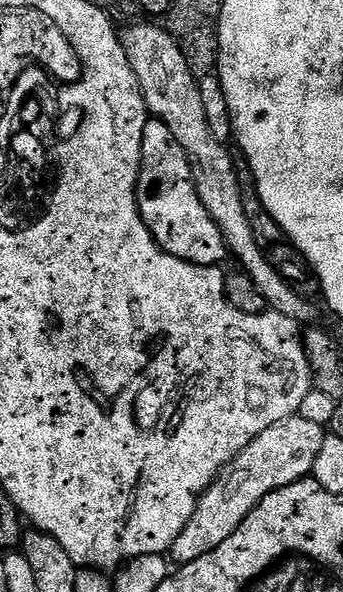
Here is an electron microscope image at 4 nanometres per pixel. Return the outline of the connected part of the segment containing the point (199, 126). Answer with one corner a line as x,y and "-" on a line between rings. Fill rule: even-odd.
137,23
126,31
122,30
120,38
130,59
131,69
137,74
148,114
154,119
161,119
167,129
175,133
175,141
179,141
179,145
187,153
189,166
193,169
193,183
197,186
197,196
201,198
201,204
205,206
207,213
219,225
228,254
232,258
234,255
241,262
240,270
254,282
272,310
283,313
283,317
291,317
296,323
309,325
313,319
312,305
301,296
298,288
287,282
270,265
266,252
251,233
245,203
241,200
242,188
237,187
237,171
229,156
230,148
215,141
207,125
201,85
189,72
187,57
183,57
181,46
164,26
152,27
149,23

